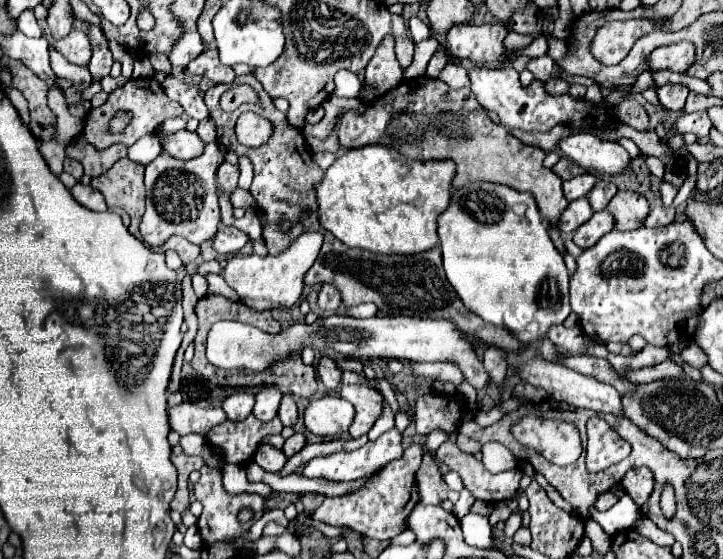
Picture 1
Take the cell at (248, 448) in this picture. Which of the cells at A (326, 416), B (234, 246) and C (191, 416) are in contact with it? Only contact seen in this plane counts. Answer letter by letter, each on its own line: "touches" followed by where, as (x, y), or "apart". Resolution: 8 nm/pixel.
A: apart
B: apart
C: touches (215, 426)

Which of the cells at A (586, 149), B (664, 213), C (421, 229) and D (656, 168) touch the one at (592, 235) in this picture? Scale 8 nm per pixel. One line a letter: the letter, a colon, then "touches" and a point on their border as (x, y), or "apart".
A: apart
B: apart
C: apart
D: apart

